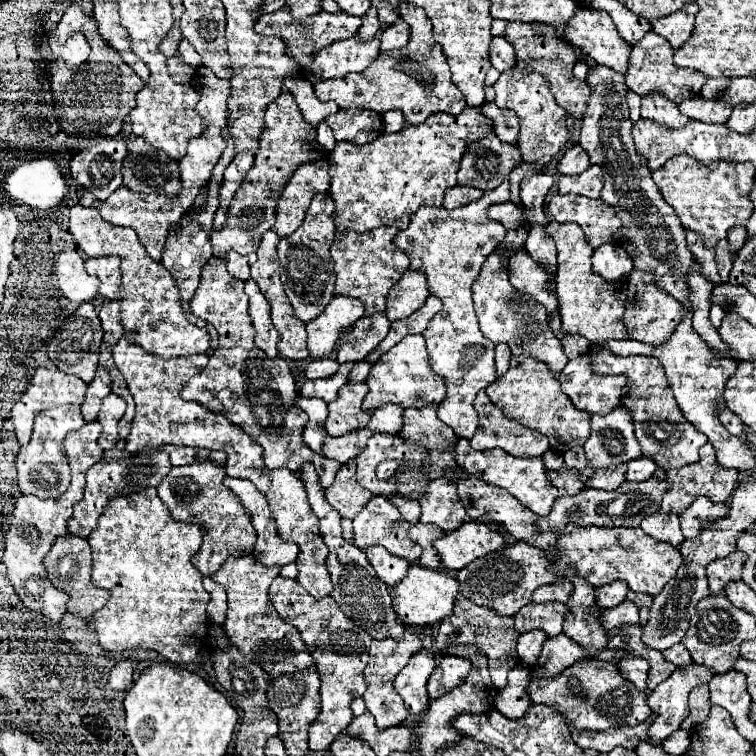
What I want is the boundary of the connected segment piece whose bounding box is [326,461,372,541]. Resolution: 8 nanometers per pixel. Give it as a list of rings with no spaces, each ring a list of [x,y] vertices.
[[[344,463],[336,473],[334,483],[326,489],[326,501],[342,515],[342,535],[346,541],[354,539],[352,519],[360,513],[360,509],[364,509],[370,499],[372,493],[360,487],[356,481],[356,463]]]

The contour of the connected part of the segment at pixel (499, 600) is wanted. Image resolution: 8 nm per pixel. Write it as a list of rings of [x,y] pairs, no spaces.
[[[516,541],[514,545],[506,545],[502,551],[488,553],[458,571],[460,591],[464,597],[472,599],[476,605],[490,607],[500,615],[516,615],[524,605],[532,601],[532,593],[548,583],[564,581],[558,573],[548,571],[548,553],[528,545],[524,541]]]

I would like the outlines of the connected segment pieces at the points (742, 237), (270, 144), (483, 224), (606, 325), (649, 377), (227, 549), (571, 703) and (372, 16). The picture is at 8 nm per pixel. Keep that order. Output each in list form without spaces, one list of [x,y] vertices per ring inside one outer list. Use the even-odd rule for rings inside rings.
[[[734,227],[730,233],[728,233],[728,241],[730,241],[730,247],[732,247],[732,255],[736,255],[736,251],[744,245],[746,241],[746,229],[744,227]]]
[[[282,93],[272,105],[268,105],[264,115],[264,129],[258,141],[258,151],[252,169],[242,181],[240,189],[234,193],[234,199],[228,207],[228,217],[224,229],[210,233],[210,243],[216,257],[226,257],[228,251],[236,251],[240,255],[248,255],[258,249],[262,233],[274,225],[276,215],[276,199],[284,183],[292,177],[294,169],[300,163],[324,159],[326,151],[316,143],[316,129],[304,123],[302,113],[290,93]]]
[[[506,179],[498,189],[486,191],[482,199],[468,203],[466,207],[446,211],[442,207],[428,209],[422,205],[412,215],[408,229],[398,231],[394,239],[394,245],[410,257],[408,271],[424,273],[430,295],[436,295],[442,301],[442,311],[430,319],[422,335],[430,355],[430,369],[444,377],[448,387],[446,397],[438,407],[438,417],[462,439],[472,439],[478,429],[478,417],[474,409],[476,393],[486,389],[496,379],[494,343],[478,329],[478,317],[472,307],[472,283],[476,281],[488,255],[506,235],[506,229],[488,217],[486,207],[508,199],[510,185]]]
[[[548,223],[548,235],[558,247],[556,269],[556,295],[560,301],[562,329],[566,333],[578,333],[592,343],[606,339],[628,339],[622,313],[626,305],[626,281],[606,281],[592,271],[590,257],[594,249],[586,243],[582,229],[576,223]]]
[[[598,351],[598,353],[592,353],[592,363],[594,363],[596,373],[602,373],[602,375],[624,373],[628,377],[626,389],[622,393],[622,405],[632,411],[634,431],[642,447],[642,455],[652,457],[656,465],[662,469],[684,467],[700,459],[698,449],[708,439],[700,431],[696,431],[692,423],[684,421],[680,407],[676,405],[676,399],[672,397],[672,389],[666,381],[664,367],[656,361],[656,357],[644,357],[644,355],[618,357],[610,351]]]
[[[202,461],[184,467],[174,467],[168,473],[168,477],[164,477],[160,483],[158,495],[166,503],[176,521],[200,523],[206,527],[204,543],[198,555],[194,557],[194,565],[200,569],[202,575],[212,575],[214,571],[218,571],[218,567],[230,555],[232,557],[250,555],[256,541],[256,531],[252,529],[252,517],[248,517],[244,505],[240,505],[240,499],[222,483],[224,477],[226,477],[224,465],[216,461]]]
[[[586,659],[586,661],[574,663],[572,667],[564,669],[560,675],[550,679],[530,677],[526,691],[532,703],[544,703],[556,709],[568,721],[570,731],[586,731],[586,729],[604,731],[604,729],[614,729],[622,725],[632,727],[632,725],[644,723],[648,715],[652,713],[646,703],[646,693],[638,691],[630,681],[626,681],[614,663],[606,663],[598,659]],[[570,679],[578,679],[582,695],[576,695],[572,691]]]
[[[370,7],[370,9],[366,11],[366,15],[362,17],[362,27],[358,29],[356,37],[358,37],[360,41],[370,41],[372,37],[378,35],[378,31],[380,31],[380,21],[378,21],[378,17],[376,17],[376,9]]]

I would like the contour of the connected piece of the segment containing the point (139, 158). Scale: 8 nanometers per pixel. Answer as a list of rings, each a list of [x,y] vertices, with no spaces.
[[[142,137],[128,139],[128,155],[122,167],[124,187],[136,193],[158,193],[176,197],[182,189],[178,161],[166,157]]]

